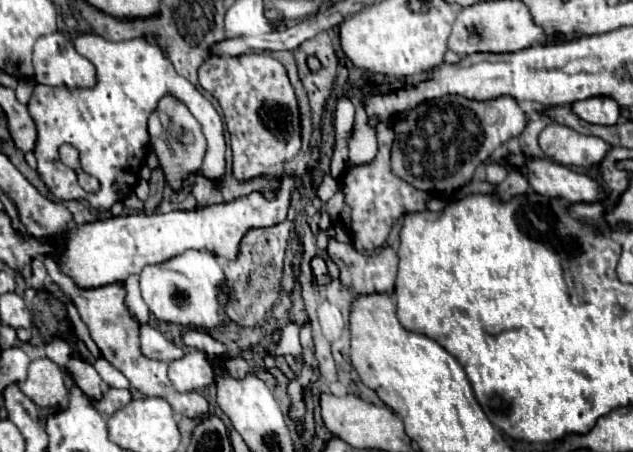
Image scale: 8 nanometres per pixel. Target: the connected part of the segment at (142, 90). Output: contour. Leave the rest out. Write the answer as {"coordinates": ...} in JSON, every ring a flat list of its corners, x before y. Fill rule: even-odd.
{"coordinates":[[94,33,78,34,73,44,81,56,87,56,95,64,97,84,93,88,75,92,67,87,38,84,29,100,29,112,37,124,39,134,37,146,33,150,37,158,37,172,59,200,87,200,95,210,109,210,113,202,123,200,129,192,135,190,137,172,149,144,147,118,165,92,181,98,203,126,207,138,207,154,200,173,211,180,223,176,225,140,217,110,197,92,197,88,189,80,185,80,175,72,175,68,171,68,171,62,163,58,163,52,157,44,149,42,143,36,129,42,109,42],[65,142,73,144,79,150,81,168,99,180,101,188,97,192,85,192,77,184,77,174,59,160,57,150]]}

